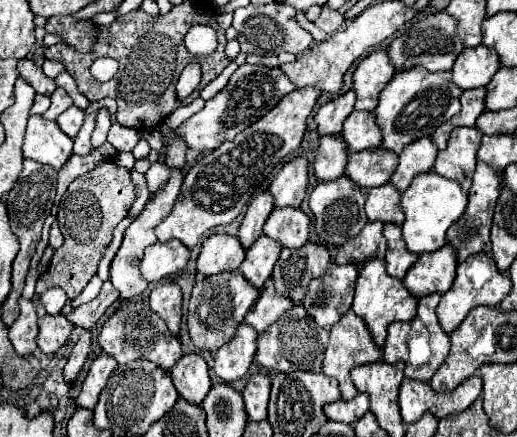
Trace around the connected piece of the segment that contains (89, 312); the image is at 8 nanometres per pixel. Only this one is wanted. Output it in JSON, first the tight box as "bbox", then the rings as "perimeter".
{"bbox":[67,280,119,330],"perimeter":[[[107,280],[107,282],[103,282],[101,294],[99,294],[95,300],[91,300],[91,302],[75,308],[75,310],[67,316],[67,320],[71,320],[71,324],[75,324],[75,326],[81,326],[81,328],[85,328],[85,330],[91,330],[91,328],[95,326],[95,322],[105,314],[105,310],[107,310],[117,298],[119,298],[119,292],[117,292],[117,290],[113,288],[113,284]]]}

